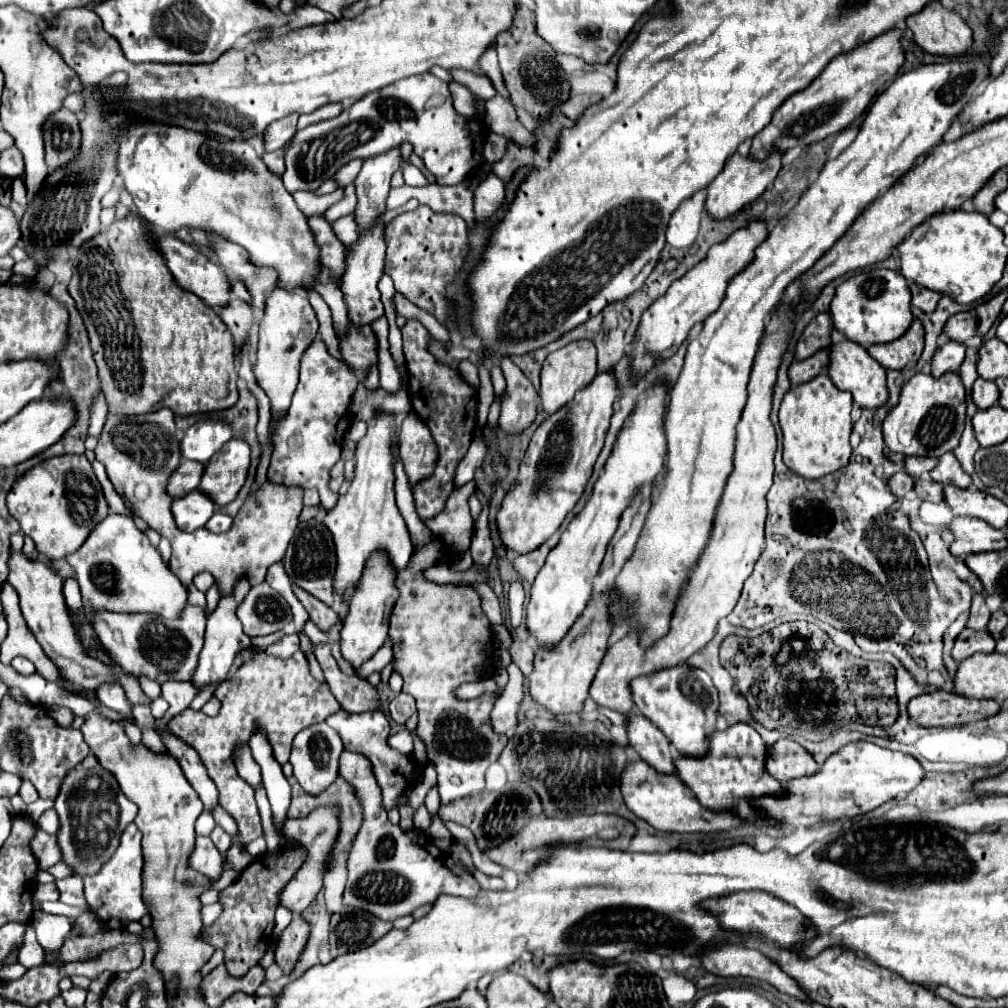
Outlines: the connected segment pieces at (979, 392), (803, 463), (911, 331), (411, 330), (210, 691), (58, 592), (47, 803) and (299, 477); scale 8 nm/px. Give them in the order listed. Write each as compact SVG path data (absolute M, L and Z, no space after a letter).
M976 379L974 385L972 385L972 401L974 405L982 411L982 409L988 409L992 405L996 405L998 397L1000 397L1000 391L996 389L996 385L992 381L982 381L982 379Z
M820 373L811 381L791 387L780 405L780 429L784 435L784 463L806 479L820 479L832 471L842 469L850 455L852 433L852 395L836 389L828 373Z
M914 319L900 339L884 345L870 345L868 353L886 369L904 369L914 365L924 349L924 327L920 323L920 319Z
M418 319L406 321L406 325L402 327L402 339L404 339L404 357L406 357L406 365L408 365L408 375L410 375L408 391L410 391L412 407L418 413L418 417L424 423L428 423L432 437L438 445L438 453L440 453L434 475L430 479L418 483L412 489L418 515L424 521L424 519L430 519L436 513L440 513L444 509L448 495L452 493L454 471L456 471L460 459L464 457L464 453L468 451L470 441L472 441L472 431L476 427L476 391L464 381L464 377L454 373L450 367L440 365L428 353L426 347L428 347L430 335Z
M238 581L236 585L236 591L230 595L230 597L222 597L216 611L208 615L208 625L206 625L206 641L204 641L204 649L200 651L200 661L196 665L196 673L192 673L190 677L190 683L198 689L198 695L194 697L192 701L192 709L202 709L202 705L214 697L214 691L218 689L218 685L224 681L224 677L228 675L228 669L232 667L232 661L236 657L236 653L244 647L250 645L250 637L244 635L242 631L242 625L236 617L236 607L242 603L242 599L246 597L246 593L250 591L248 589L248 581Z
M12 551L8 565L10 565L8 583L20 595L22 615L24 615L30 631L34 633L36 641L42 645L46 657L58 667L60 677L66 683L70 683L70 687L68 687L70 693L88 691L88 689L94 689L96 685L102 685L102 683L120 683L134 705L138 705L138 703L148 705L150 703L148 697L144 695L144 691L140 689L140 683L136 681L136 677L128 677L128 673L124 673L124 669L120 669L120 665L116 665L116 663L104 665L104 661L96 661L94 657L90 657L86 653L86 649L82 647L82 643L76 635L74 623L68 615L68 609L66 609L64 595L62 595L64 579L60 575L56 575L52 569L48 569L46 563L28 561L22 553L16 553L16 551Z
M38 799L36 803L32 803L32 805L28 805L28 809L26 809L26 817L30 819L30 821L38 821L38 817L46 811L46 809L52 809L54 807L54 799Z
M316 339L304 353L300 363L300 383L294 391L292 403L282 419L272 421L274 453L268 467L268 481L286 487L316 489L320 503L326 509L336 505L338 495L328 489L328 471L340 459L342 437L350 427L348 403L356 391L356 375L336 357L332 357L322 339Z

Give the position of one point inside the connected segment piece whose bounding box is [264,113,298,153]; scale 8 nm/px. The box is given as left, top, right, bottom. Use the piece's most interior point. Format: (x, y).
(279, 132)

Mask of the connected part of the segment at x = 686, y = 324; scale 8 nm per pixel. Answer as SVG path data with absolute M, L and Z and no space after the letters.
M764 219L750 221L748 227L738 229L736 233L732 233L732 237L728 237L720 245L712 245L708 257L704 257L700 265L694 265L684 277L674 281L666 291L666 295L654 301L652 307L644 311L640 327L636 331L636 349L632 351L634 375L642 375L650 367L654 367L654 361L658 357L670 357L672 353L676 353L676 349L688 337L690 329L696 323L702 323L710 313L714 313L714 309L724 299L728 281L742 269L746 269L748 263L754 261L754 249L768 239L768 233L770 229Z

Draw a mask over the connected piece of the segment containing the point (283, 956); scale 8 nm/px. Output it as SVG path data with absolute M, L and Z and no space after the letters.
M294 917L294 921L282 933L276 947L276 963L284 969L286 975L292 973L300 953L304 951L308 935L310 935L310 925L302 917Z

